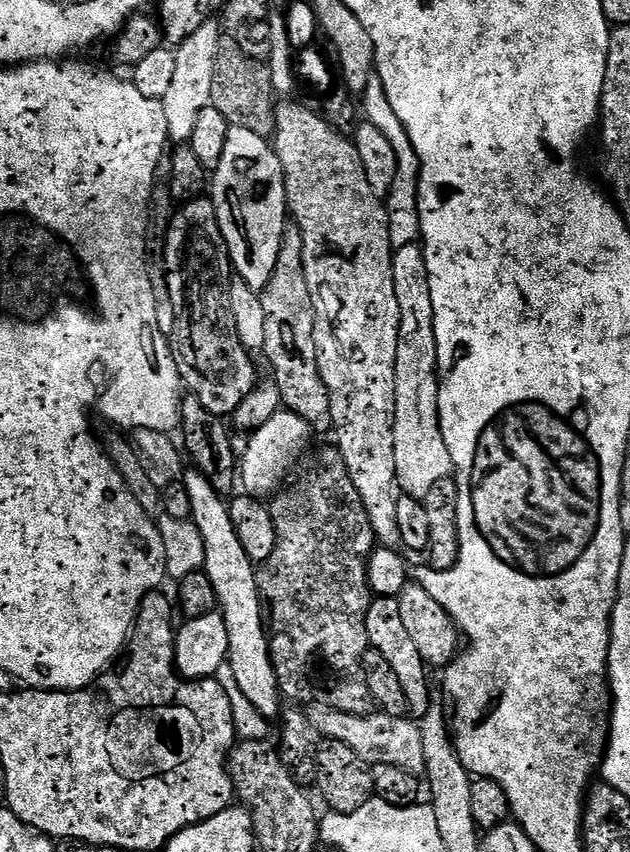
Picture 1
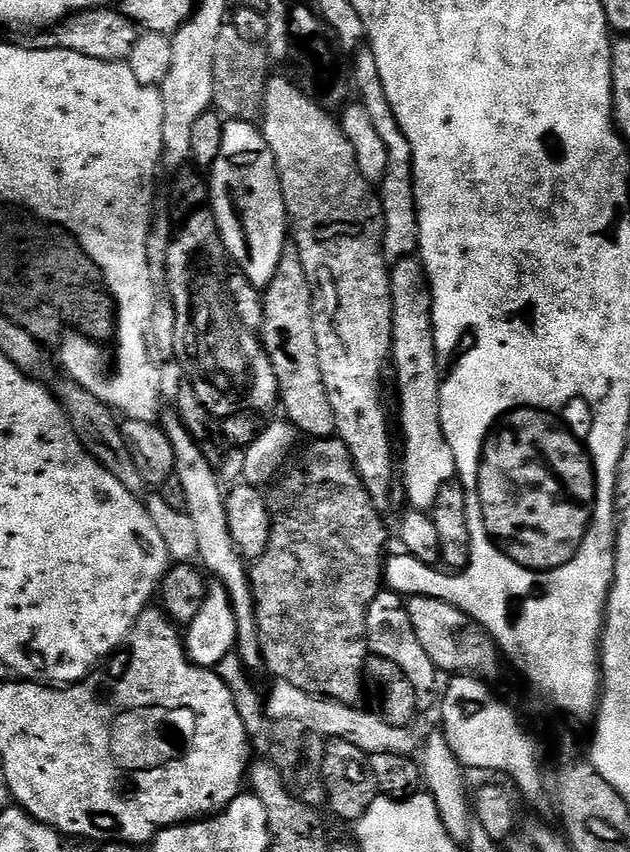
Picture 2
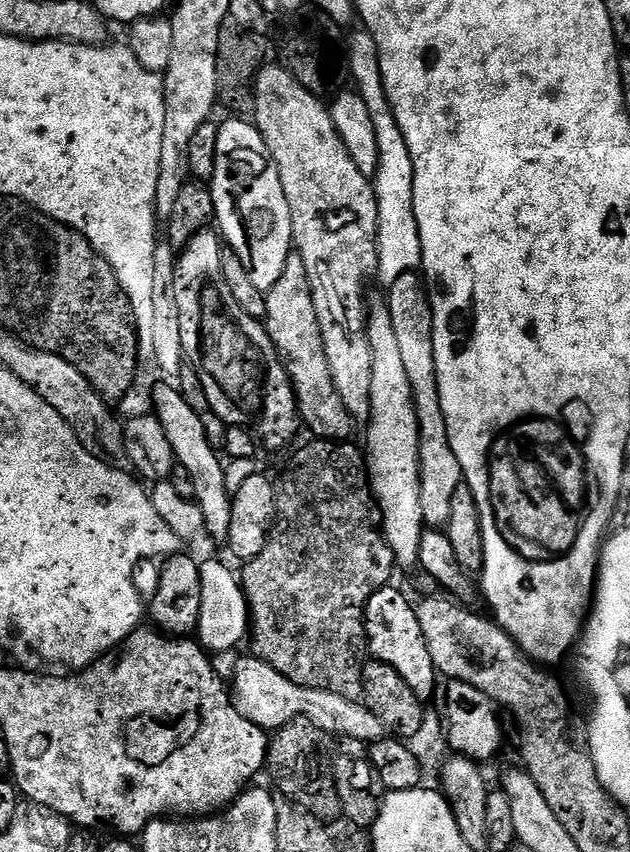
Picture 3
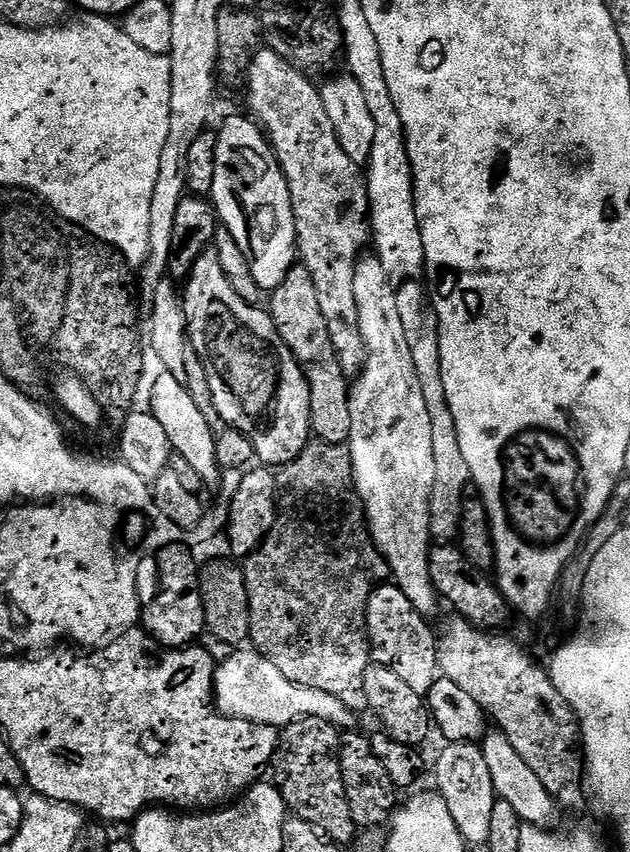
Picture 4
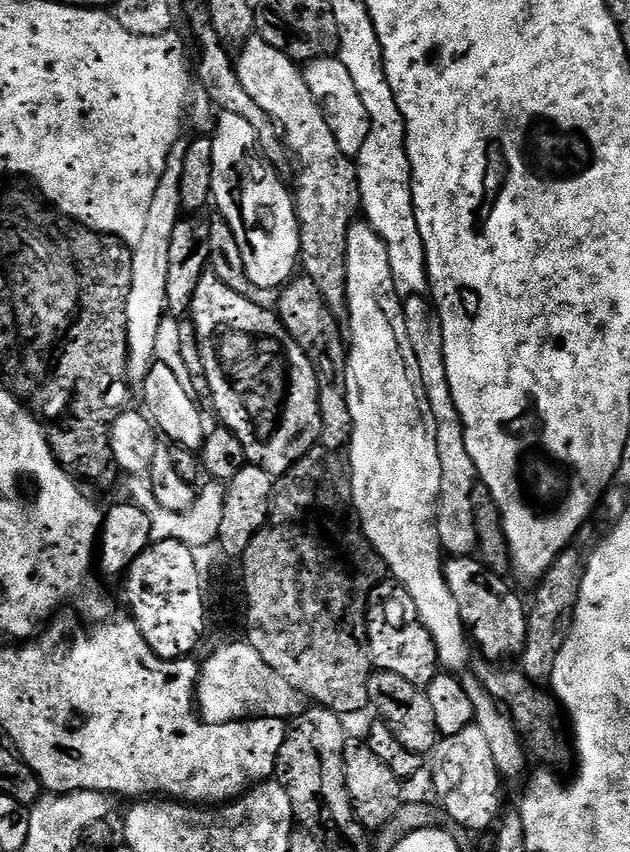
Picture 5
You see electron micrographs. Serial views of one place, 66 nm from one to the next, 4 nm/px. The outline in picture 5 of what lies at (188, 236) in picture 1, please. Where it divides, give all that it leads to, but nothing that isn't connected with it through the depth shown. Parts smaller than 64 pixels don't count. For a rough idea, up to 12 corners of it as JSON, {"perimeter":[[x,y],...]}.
{"perimeter":[[211,270],[194,290],[205,378],[247,463],[320,444],[321,382],[273,309]]}

